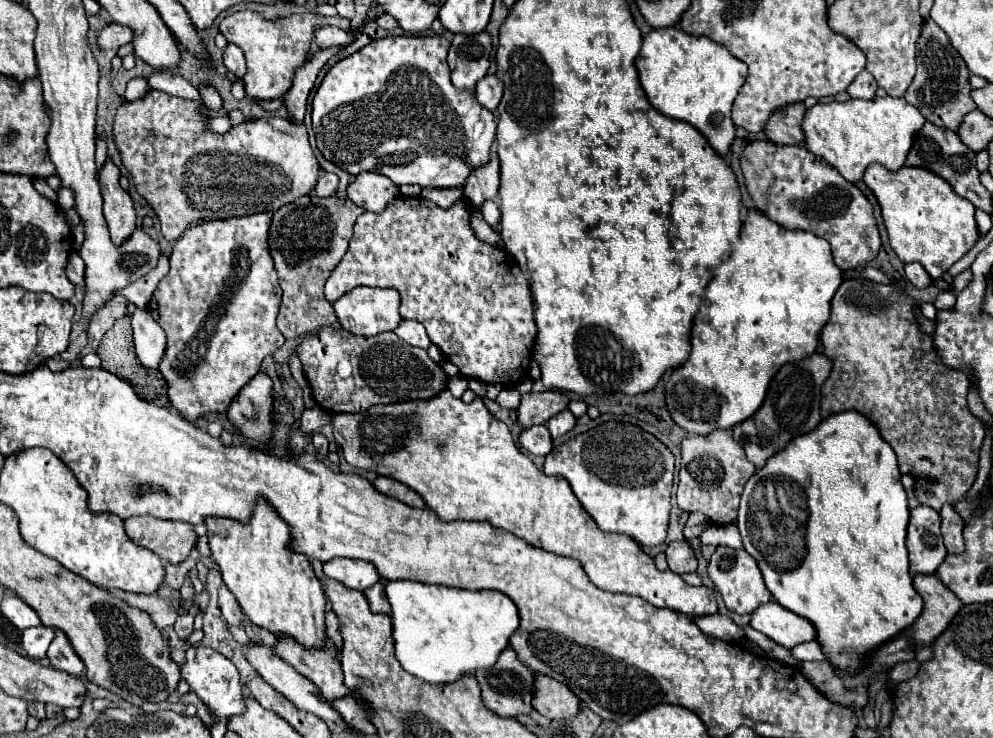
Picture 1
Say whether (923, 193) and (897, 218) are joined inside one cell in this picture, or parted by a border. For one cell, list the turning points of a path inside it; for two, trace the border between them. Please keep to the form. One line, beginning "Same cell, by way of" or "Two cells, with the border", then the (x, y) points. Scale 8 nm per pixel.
Same cell, by way of (914, 208)

